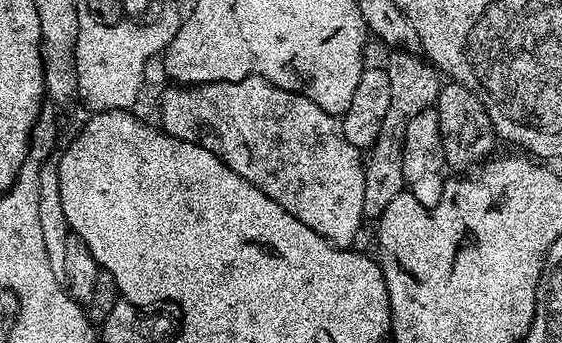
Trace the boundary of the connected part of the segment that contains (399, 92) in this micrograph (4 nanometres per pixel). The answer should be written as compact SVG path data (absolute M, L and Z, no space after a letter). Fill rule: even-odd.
M396 49L391 52L386 70L390 77L390 105L386 108L386 118L382 121L382 129L378 133L378 141L367 152L364 159L364 213L369 220L379 220L380 214L405 191L404 174L402 173L402 153L406 125L410 125L410 117L422 113L422 109L433 106L440 96L442 75L437 68L419 54L411 55L408 49Z

